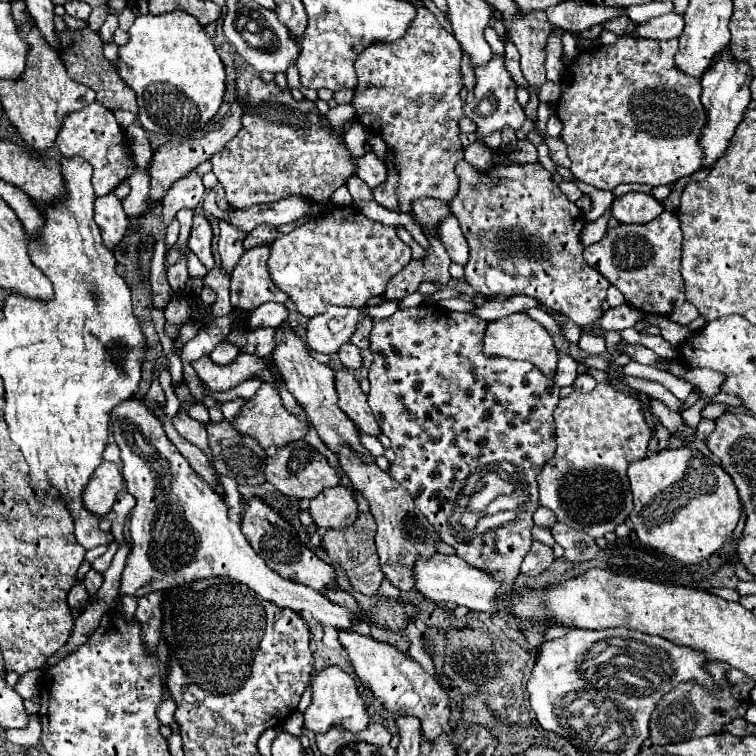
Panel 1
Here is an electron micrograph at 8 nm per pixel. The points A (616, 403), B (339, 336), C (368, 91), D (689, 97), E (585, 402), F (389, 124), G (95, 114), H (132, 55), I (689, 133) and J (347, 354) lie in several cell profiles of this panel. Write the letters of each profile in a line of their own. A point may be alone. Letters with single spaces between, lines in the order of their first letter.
A E
B
C F
D I
G
H
J

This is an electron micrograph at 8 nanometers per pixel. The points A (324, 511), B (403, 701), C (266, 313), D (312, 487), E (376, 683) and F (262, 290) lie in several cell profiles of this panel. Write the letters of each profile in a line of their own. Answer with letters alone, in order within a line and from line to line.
A
B E
C
D
F

